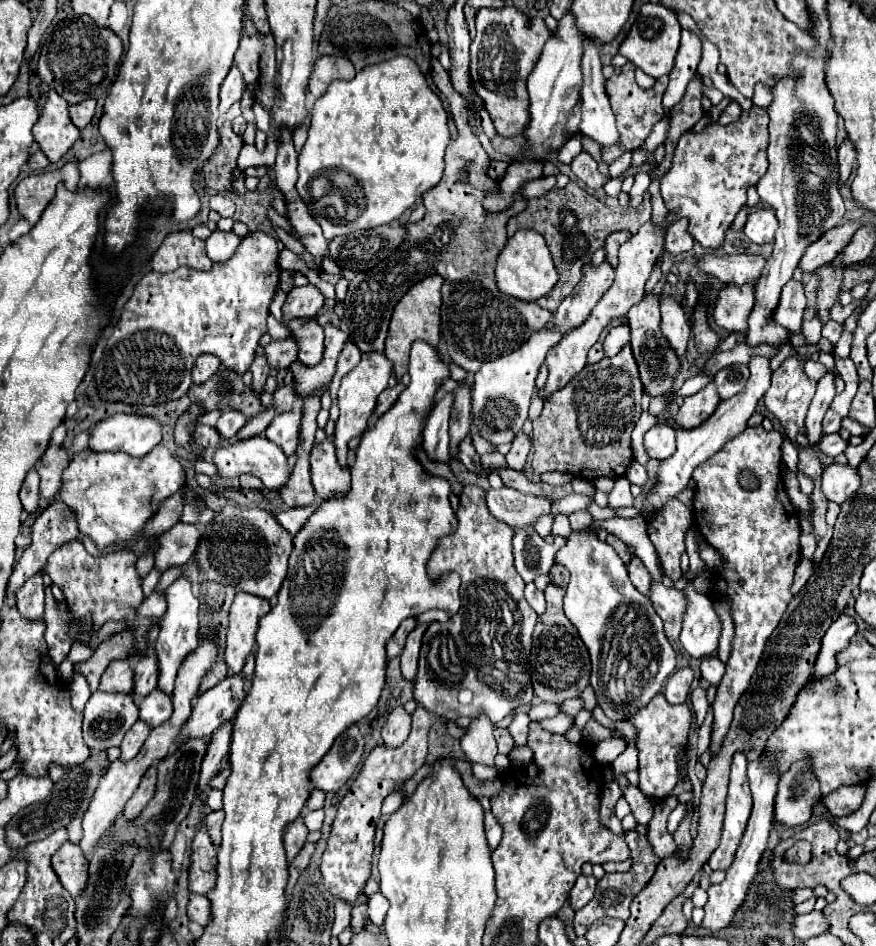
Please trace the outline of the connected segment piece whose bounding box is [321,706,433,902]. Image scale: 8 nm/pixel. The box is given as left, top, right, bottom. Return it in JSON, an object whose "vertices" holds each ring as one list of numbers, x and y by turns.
{"vertices":[[417,706,413,712,413,728,409,738,399,748,385,748,377,746,367,756,367,760,361,766,359,776,351,784,349,792,341,800,341,806,337,810,331,836,327,840,327,850,321,856,321,876,325,888,341,898,341,900,357,900,359,892,365,888,367,880,371,878,371,860,373,860,373,842,375,842,375,830,377,820,381,816,381,802,387,794,395,792,401,782,411,778,423,764,427,756,427,734,431,730,431,714]]}

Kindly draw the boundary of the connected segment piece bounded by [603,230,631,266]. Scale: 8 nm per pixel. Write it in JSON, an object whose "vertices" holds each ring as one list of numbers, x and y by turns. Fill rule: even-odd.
{"vertices":[[621,230,621,232,617,232,617,234,611,234,607,240,605,240,605,260,611,264,611,266,615,266,617,264,617,250,619,250,619,246,623,244,623,242,627,242,631,238,631,234,627,232,627,230]]}

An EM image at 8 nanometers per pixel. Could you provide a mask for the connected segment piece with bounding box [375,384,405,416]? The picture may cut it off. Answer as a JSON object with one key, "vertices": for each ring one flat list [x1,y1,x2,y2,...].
{"vertices":[[395,384,393,388,387,388,381,396,379,396,379,400,377,400,377,410,375,410,375,416,383,416,393,404,395,404,395,400,397,400,397,396,403,392,403,384]]}

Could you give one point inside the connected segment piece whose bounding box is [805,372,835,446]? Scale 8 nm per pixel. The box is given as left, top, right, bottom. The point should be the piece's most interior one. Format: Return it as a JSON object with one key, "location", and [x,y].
{"location":[826,388]}

